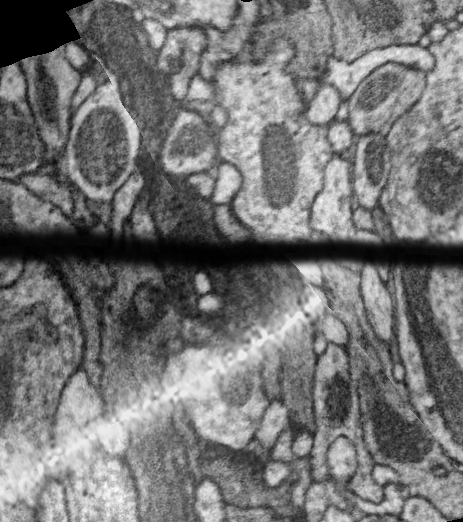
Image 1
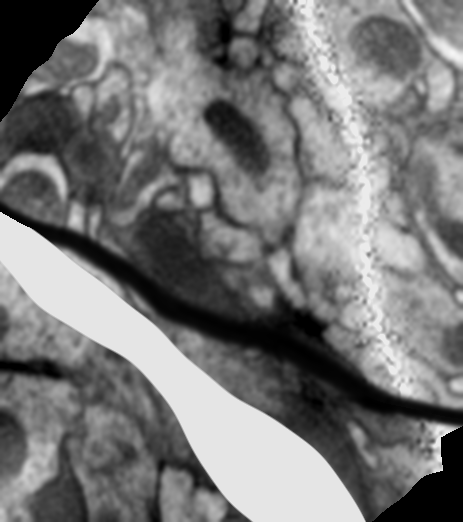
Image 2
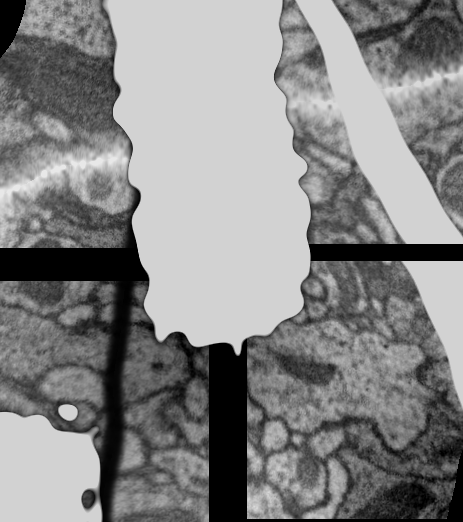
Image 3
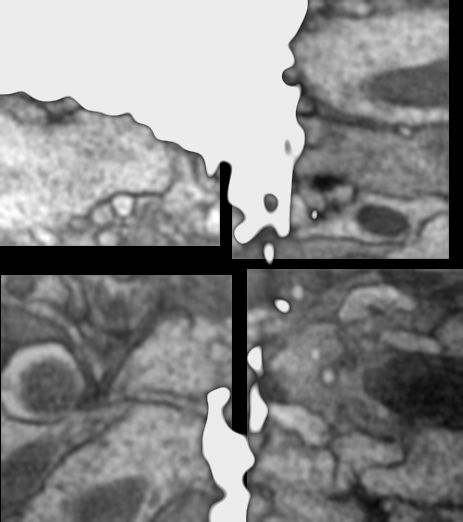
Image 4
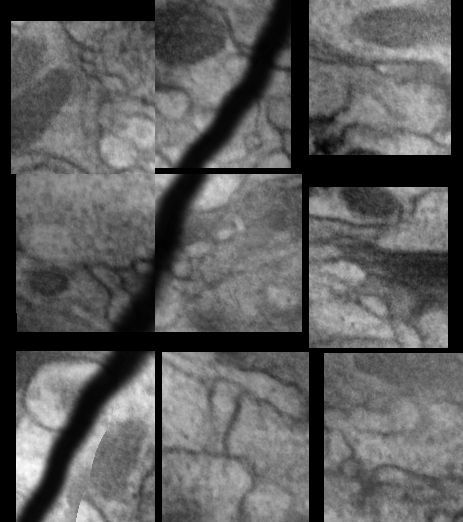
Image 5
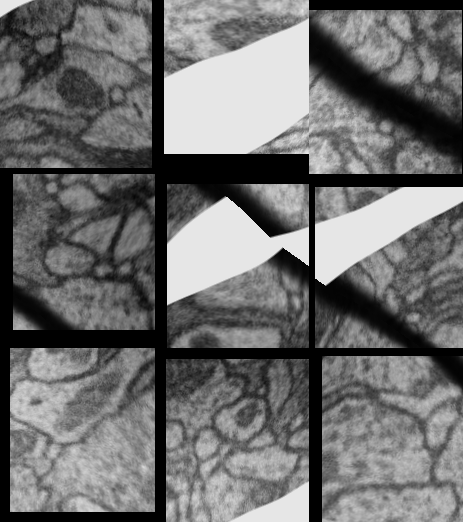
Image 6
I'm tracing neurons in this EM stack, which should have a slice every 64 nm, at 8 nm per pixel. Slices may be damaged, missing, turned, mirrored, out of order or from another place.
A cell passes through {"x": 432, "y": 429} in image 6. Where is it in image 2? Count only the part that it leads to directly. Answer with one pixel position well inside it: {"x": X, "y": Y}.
{"x": 16, "y": 441}

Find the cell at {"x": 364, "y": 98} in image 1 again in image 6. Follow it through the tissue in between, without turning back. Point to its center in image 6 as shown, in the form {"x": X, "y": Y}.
{"x": 101, "y": 233}

